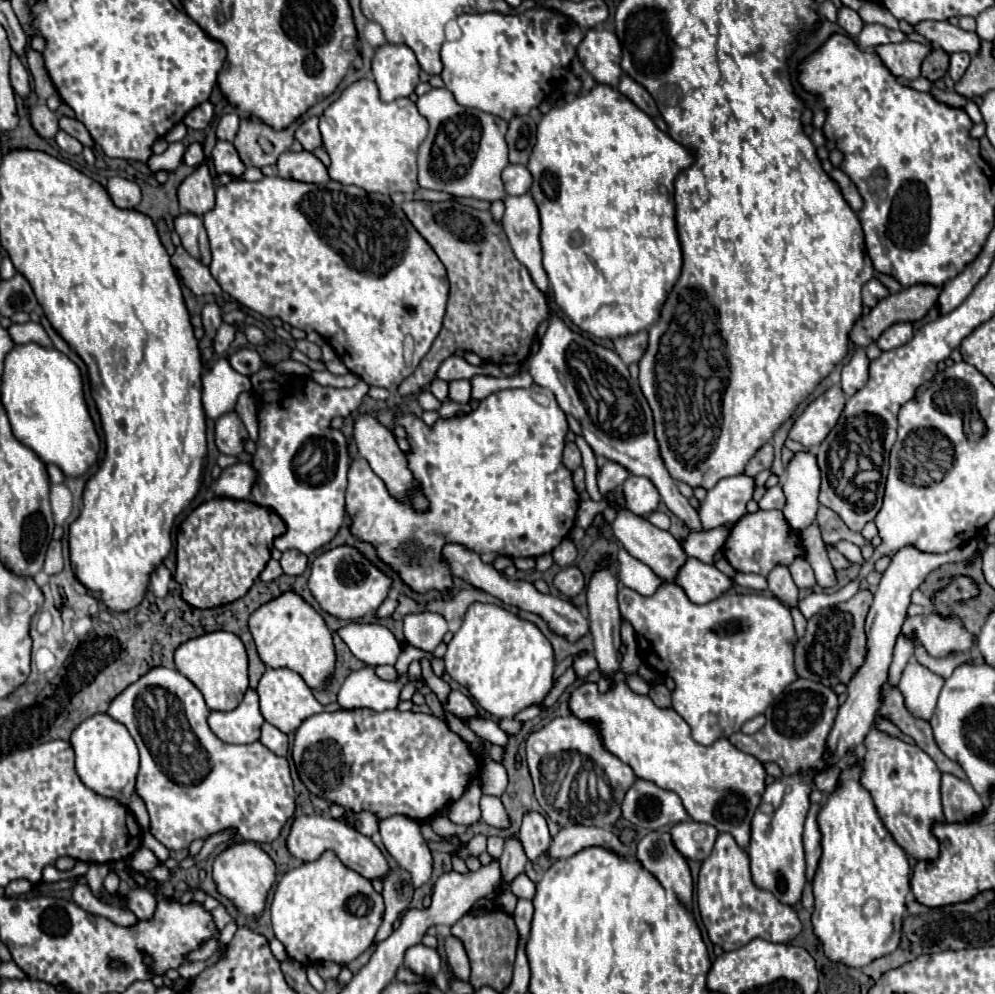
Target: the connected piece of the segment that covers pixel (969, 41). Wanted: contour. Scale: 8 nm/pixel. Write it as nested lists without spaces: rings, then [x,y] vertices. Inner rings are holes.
[[[919,21],[913,29],[927,41],[939,43],[947,53],[967,51],[969,55],[975,55],[979,51],[979,37],[975,33],[953,27],[947,21]]]

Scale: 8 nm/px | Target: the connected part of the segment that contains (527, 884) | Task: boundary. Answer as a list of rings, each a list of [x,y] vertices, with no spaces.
[[[523,873],[523,875],[519,875],[511,885],[509,885],[509,889],[513,891],[513,895],[515,897],[519,897],[519,899],[533,899],[535,897],[535,883]]]

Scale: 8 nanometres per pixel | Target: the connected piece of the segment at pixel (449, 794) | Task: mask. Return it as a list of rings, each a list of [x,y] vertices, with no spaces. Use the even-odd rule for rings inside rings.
[[[339,709],[333,713],[317,713],[301,723],[293,741],[293,761],[297,773],[315,797],[329,799],[335,805],[359,813],[371,811],[377,819],[405,815],[415,821],[429,821],[453,801],[461,799],[469,781],[479,771],[479,759],[471,747],[449,729],[445,719],[415,711],[373,711],[373,709]]]

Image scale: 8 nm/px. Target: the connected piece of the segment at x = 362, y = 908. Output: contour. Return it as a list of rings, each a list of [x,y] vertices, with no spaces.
[[[325,851],[317,861],[303,863],[301,867],[283,875],[271,903],[271,921],[275,937],[285,945],[285,951],[291,959],[299,961],[301,965],[333,961],[345,967],[373,943],[375,933],[383,921],[383,897],[373,889],[369,879],[345,867],[333,851]]]

